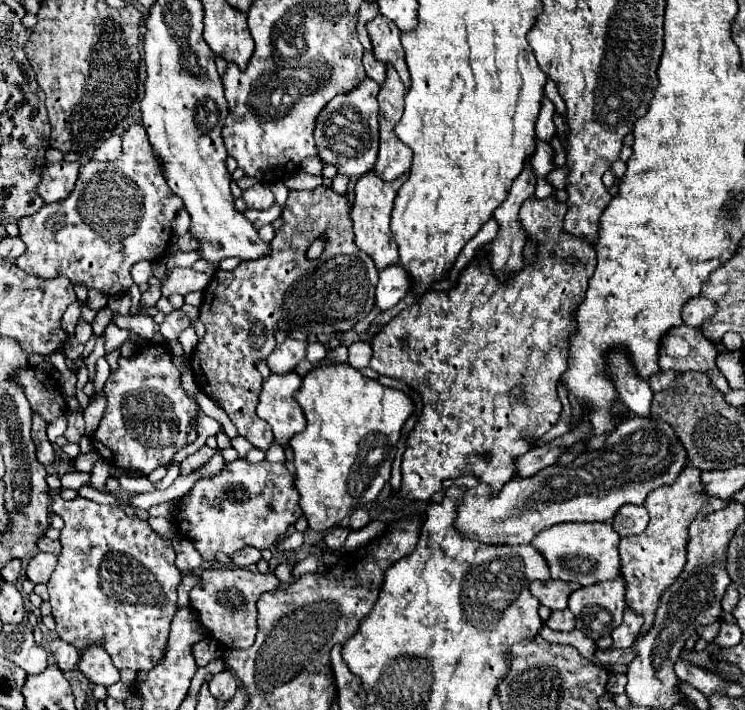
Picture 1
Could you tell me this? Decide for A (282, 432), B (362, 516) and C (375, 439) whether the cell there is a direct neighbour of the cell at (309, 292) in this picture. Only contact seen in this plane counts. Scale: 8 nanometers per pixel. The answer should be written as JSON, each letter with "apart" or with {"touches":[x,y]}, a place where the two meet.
{"A":{"touches":[260,417]},"B":"apart","C":"apart"}

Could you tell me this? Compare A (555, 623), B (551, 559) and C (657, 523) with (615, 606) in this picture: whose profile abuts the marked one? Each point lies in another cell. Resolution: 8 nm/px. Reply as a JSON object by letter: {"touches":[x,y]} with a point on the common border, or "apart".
{"A":{"touches":[573,615]},"B":{"touches":[600,581]},"C":{"touches":[625,590]}}

